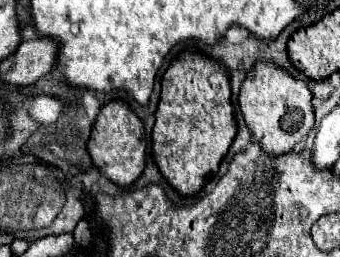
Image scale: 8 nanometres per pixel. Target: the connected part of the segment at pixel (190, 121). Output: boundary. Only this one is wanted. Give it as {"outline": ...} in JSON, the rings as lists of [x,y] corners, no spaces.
{"outline":[[[194,52],[180,54],[162,78],[162,94],[152,128],[152,156],[164,180],[182,196],[194,196],[218,172],[236,136],[228,72]]]}

